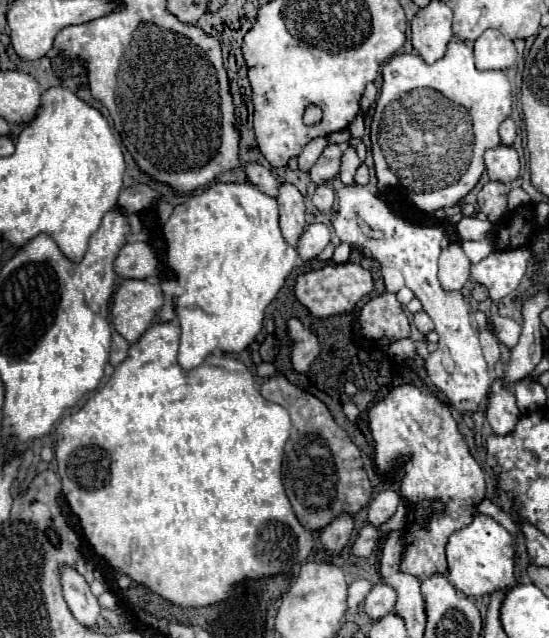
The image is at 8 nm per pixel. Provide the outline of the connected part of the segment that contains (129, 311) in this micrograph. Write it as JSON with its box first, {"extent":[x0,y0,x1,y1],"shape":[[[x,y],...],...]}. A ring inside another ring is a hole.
{"extent":[111,279,163,343],"shape":[[[127,279],[119,285],[111,305],[111,325],[129,343],[135,343],[151,325],[163,295],[157,285],[139,279]]]}

